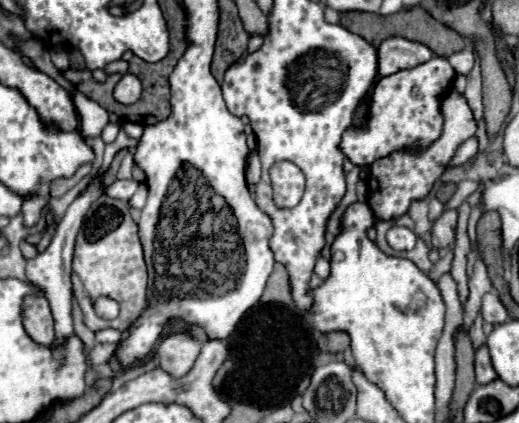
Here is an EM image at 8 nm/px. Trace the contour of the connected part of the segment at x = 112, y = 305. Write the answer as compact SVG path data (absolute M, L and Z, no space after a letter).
M98 298L94 302L94 308L96 308L96 314L102 318L116 318L118 316L118 304L110 298Z

